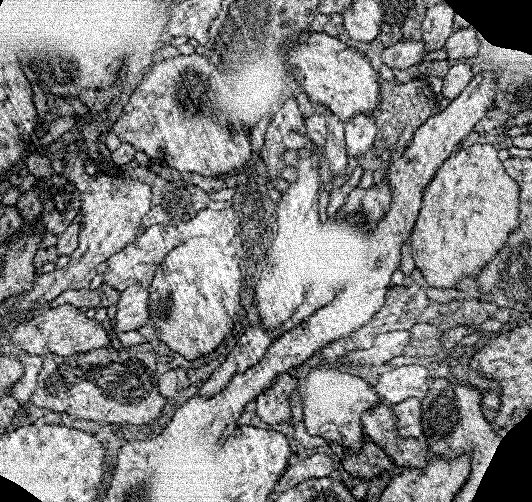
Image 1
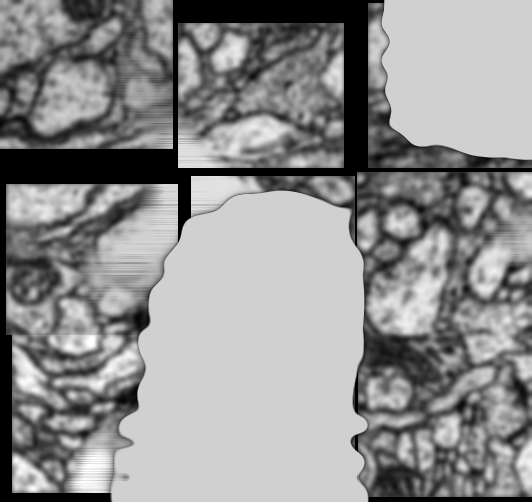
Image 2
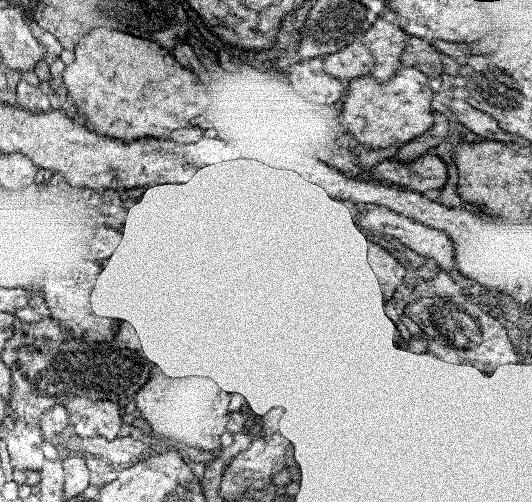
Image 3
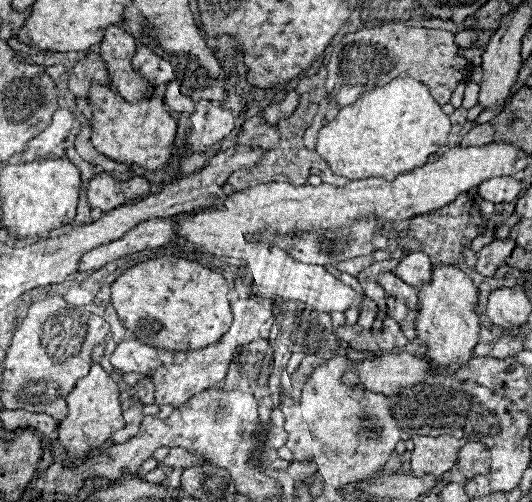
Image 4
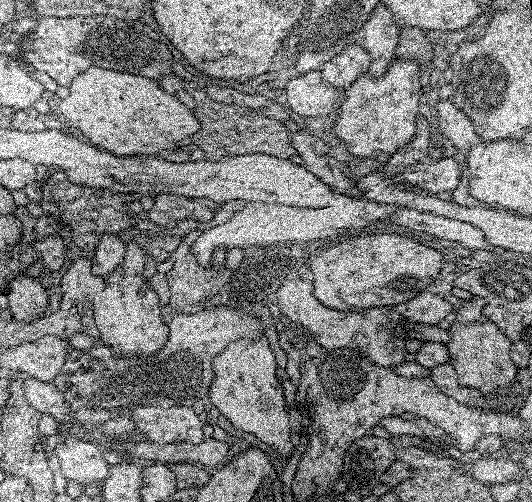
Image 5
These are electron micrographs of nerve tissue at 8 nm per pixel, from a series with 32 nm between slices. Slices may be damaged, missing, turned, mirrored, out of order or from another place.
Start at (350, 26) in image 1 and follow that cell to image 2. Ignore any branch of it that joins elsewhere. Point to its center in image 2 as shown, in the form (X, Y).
(485, 275)

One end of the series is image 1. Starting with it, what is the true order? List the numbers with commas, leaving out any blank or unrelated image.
1, 4, 3, 5, 2

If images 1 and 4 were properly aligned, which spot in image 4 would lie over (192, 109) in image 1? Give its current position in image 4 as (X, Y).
(353, 420)

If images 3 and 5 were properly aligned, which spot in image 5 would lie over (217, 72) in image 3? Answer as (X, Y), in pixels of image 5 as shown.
(205, 101)

